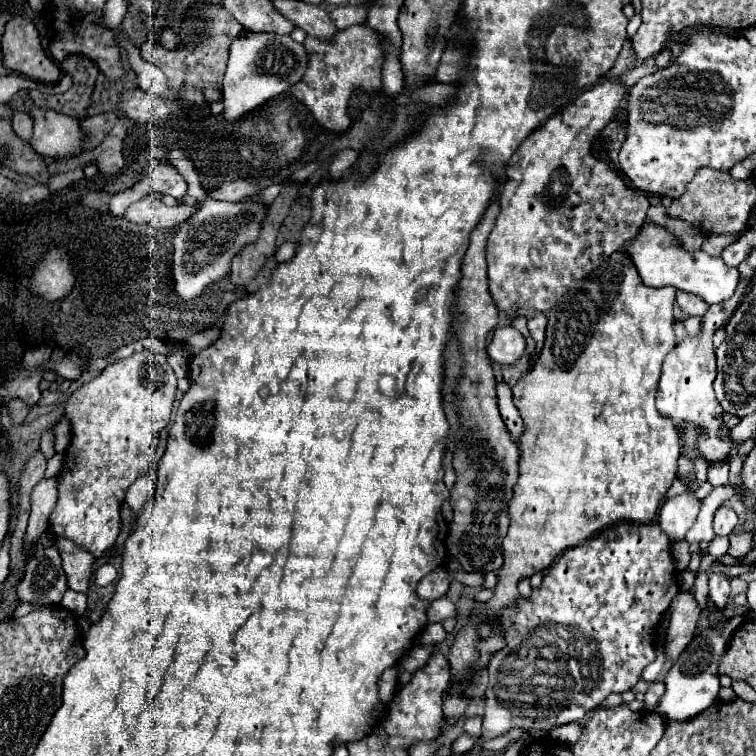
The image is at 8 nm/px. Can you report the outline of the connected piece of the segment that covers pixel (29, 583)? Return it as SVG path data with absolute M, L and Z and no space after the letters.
M38 548L26 564L26 574L16 586L18 602L28 602L36 606L58 604L68 590L66 574L62 570L62 560L58 550Z

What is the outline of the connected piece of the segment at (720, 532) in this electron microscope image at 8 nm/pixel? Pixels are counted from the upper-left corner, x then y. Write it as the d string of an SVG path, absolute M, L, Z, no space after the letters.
M720 506L716 510L716 516L714 516L714 532L716 532L716 536L730 536L736 526L738 526L736 512L732 508L728 508L728 506Z

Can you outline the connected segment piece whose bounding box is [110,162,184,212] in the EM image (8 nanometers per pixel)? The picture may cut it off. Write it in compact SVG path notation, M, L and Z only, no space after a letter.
M158 162L152 168L146 168L142 172L142 178L130 186L124 192L118 192L110 200L110 210L126 212L126 208L138 200L142 200L148 194L168 194L176 200L182 200L184 196L184 178L176 172L176 168L168 162Z

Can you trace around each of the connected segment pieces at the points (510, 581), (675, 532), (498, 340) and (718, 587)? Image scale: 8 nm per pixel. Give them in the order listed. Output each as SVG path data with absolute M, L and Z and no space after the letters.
M614 252L608 258L608 268L596 268L586 280L576 282L576 286L572 286L572 290L568 290L568 294L564 294L564 298L560 298L560 302L556 302L556 306L548 312L548 328L546 328L544 350L538 356L538 360L534 362L532 370L526 376L522 376L520 382L512 388L514 404L516 404L516 408L520 412L520 418L524 420L524 430L522 430L522 436L518 440L518 444L520 444L518 480L514 484L514 496L512 496L510 506L508 506L510 528L508 528L508 536L502 542L504 564L502 564L502 568L498 572L498 584L494 588L494 596L492 596L492 600L486 602L486 616L488 616L488 624L492 626L492 634L488 638L480 638L480 642L476 646L478 652L480 652L480 658L472 666L470 680L474 680L482 670L488 668L488 662L490 662L492 654L496 654L498 650L502 650L506 646L504 628L502 628L500 618L502 618L504 608L516 606L516 602L520 598L520 592L518 592L518 582L520 580L532 578L536 572L542 572L564 550L568 550L572 546L578 546L586 538L592 538L600 530L606 530L610 524L616 524L616 522L652 522L654 520L654 516L656 516L668 488L672 486L672 482L676 478L678 458L680 458L678 432L672 426L672 420L660 418L660 412L656 410L656 388L658 388L658 380L660 380L660 372L662 372L662 362L664 362L666 354L676 346L674 322L672 322L674 298L676 298L674 288L668 288L668 286L666 288L648 288L648 286L644 286L640 276L636 274L636 268L630 262L628 254L626 252Z
M690 492L680 494L676 498L668 498L660 508L658 524L670 538L682 540L684 534L696 522L698 510L700 510L700 500L696 500L696 496Z
M512 326L494 330L492 342L488 344L488 356L498 364L514 364L524 354L524 336Z
M720 572L710 574L710 592L708 592L708 596L716 604L718 610L726 610L728 608L728 596L730 596L730 580Z

